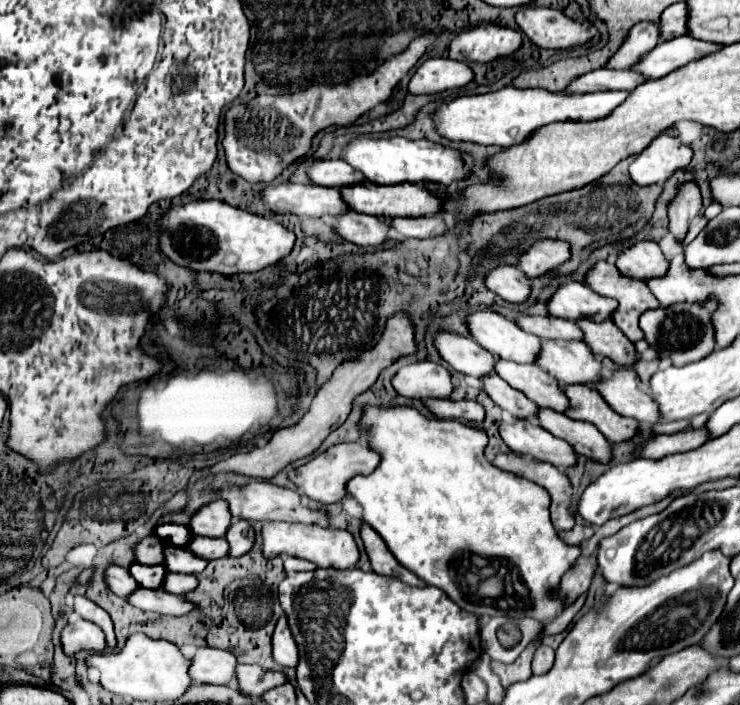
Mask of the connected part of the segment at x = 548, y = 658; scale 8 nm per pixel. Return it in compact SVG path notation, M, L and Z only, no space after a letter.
M541 644L533 656L533 674L545 674L555 660L555 650L551 646Z

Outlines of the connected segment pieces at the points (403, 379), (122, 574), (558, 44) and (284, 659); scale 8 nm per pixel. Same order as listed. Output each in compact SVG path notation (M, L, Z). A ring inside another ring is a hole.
M429 360L413 362L403 366L391 380L397 394L405 398L447 398L453 390L451 376L447 368L433 364Z
M109 564L105 570L105 582L109 586L111 592L115 592L117 596L127 596L131 594L135 588L139 588L139 584L131 578L129 570L119 566L119 564Z
M523 6L515 14L515 20L529 40L539 48L563 50L587 42L587 28L553 8Z
M283 616L273 632L273 660L275 664L283 666L283 668L295 668L297 666L297 644L289 632L287 626L287 618Z

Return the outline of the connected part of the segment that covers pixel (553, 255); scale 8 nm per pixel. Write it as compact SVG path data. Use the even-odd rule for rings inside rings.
M539 238L527 250L519 252L517 268L525 276L535 278L535 276L541 276L541 274L557 268L559 264L569 260L569 256L571 256L571 252L569 252L567 242L551 240L551 238Z

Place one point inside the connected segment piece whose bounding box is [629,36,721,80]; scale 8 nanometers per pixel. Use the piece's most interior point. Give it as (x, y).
(668, 56)

